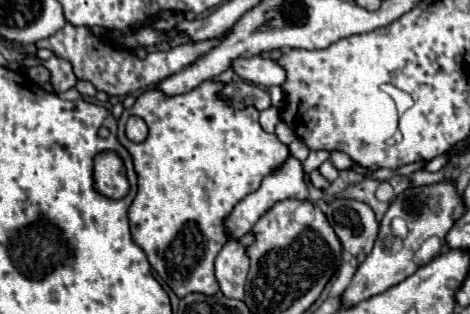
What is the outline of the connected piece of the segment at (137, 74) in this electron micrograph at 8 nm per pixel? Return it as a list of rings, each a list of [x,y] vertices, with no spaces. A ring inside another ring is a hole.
[[[66,23],[54,35],[50,35],[48,39],[38,41],[36,45],[52,49],[56,57],[68,59],[80,81],[90,81],[98,91],[104,91],[112,97],[124,97],[132,91],[154,87],[162,79],[166,79],[168,75],[174,75],[174,73],[182,71],[192,61],[196,61],[200,55],[208,53],[216,43],[218,43],[218,39],[200,41],[200,43],[190,41],[190,43],[178,45],[178,47],[166,51],[166,53],[158,51],[158,53],[150,53],[146,59],[138,59],[132,51],[120,51],[120,49],[114,49],[112,45],[108,45],[104,41],[98,41],[98,37],[90,35],[90,31],[86,27],[72,27],[70,23]]]

